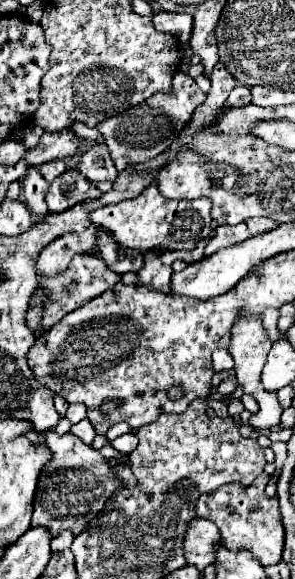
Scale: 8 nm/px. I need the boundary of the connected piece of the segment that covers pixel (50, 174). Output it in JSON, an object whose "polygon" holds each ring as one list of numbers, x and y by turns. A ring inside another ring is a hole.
{"polygon":[[50,161,50,163,44,163,42,167,40,167,40,173,44,175,44,179,46,181,54,181,56,177,60,177,64,171,68,171,68,167,62,163,62,161]]}

